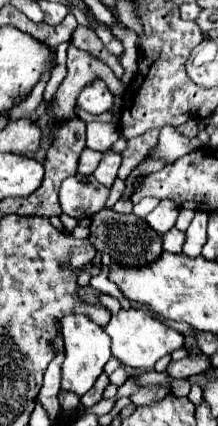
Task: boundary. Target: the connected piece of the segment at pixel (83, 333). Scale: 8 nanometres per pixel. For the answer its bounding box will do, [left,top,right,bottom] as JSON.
[60,314,110,398]

